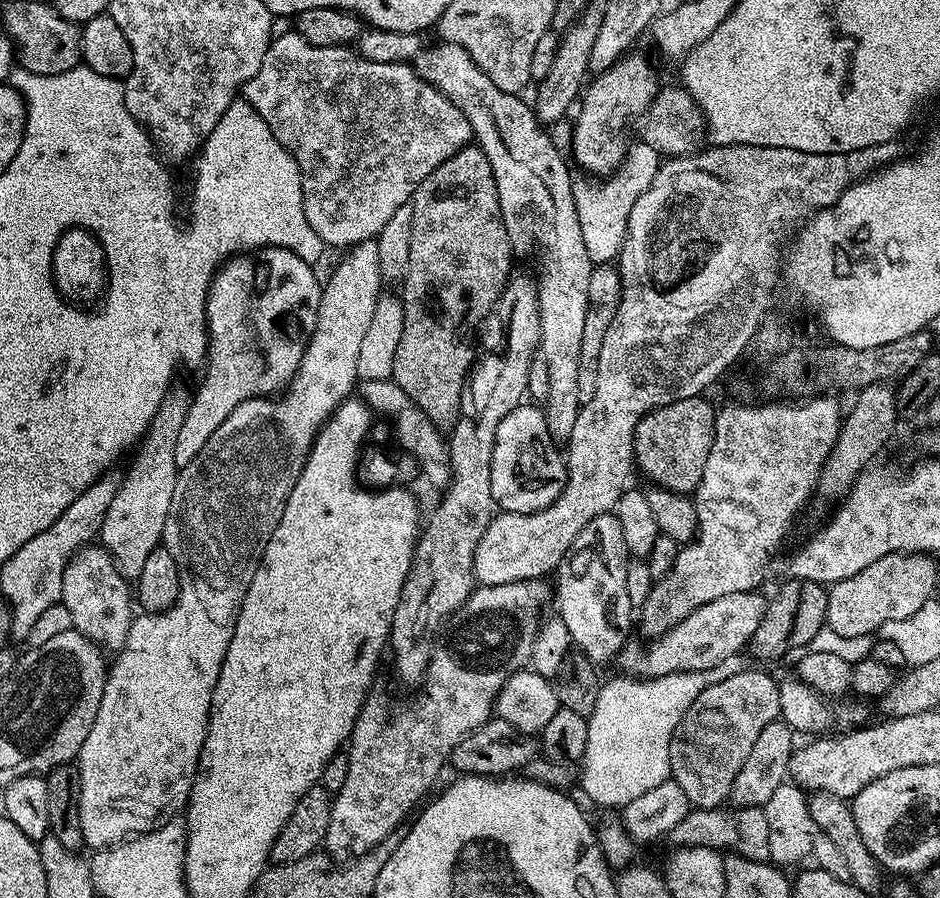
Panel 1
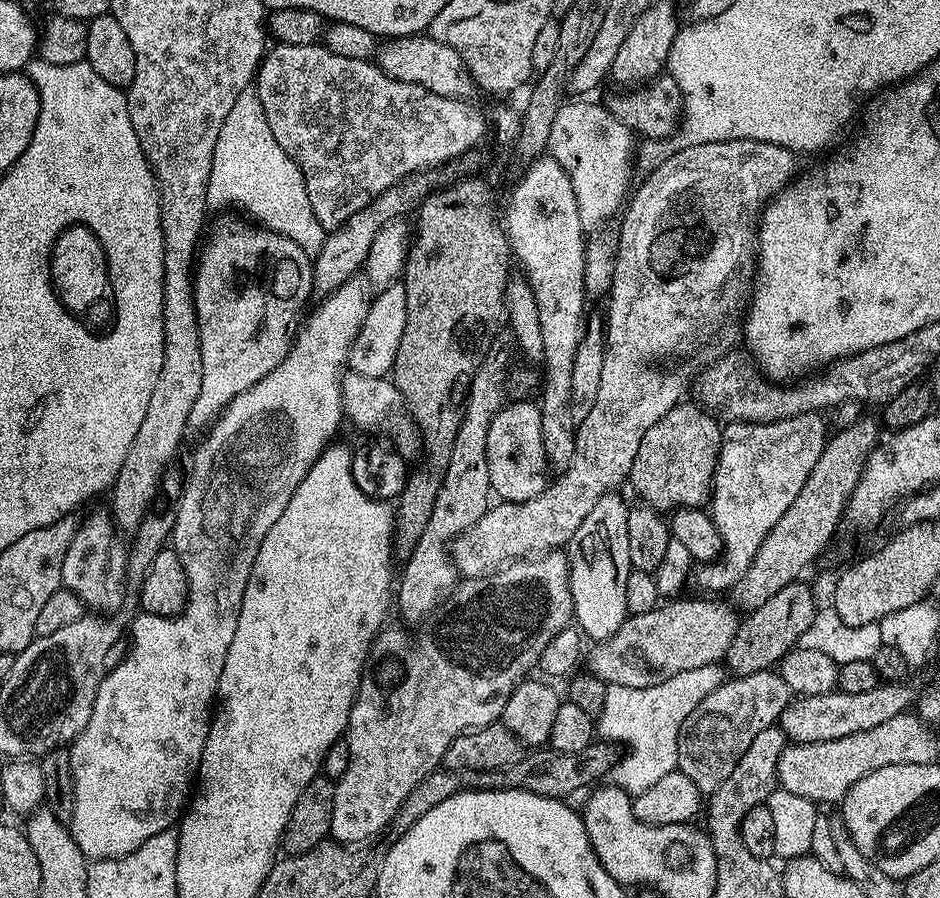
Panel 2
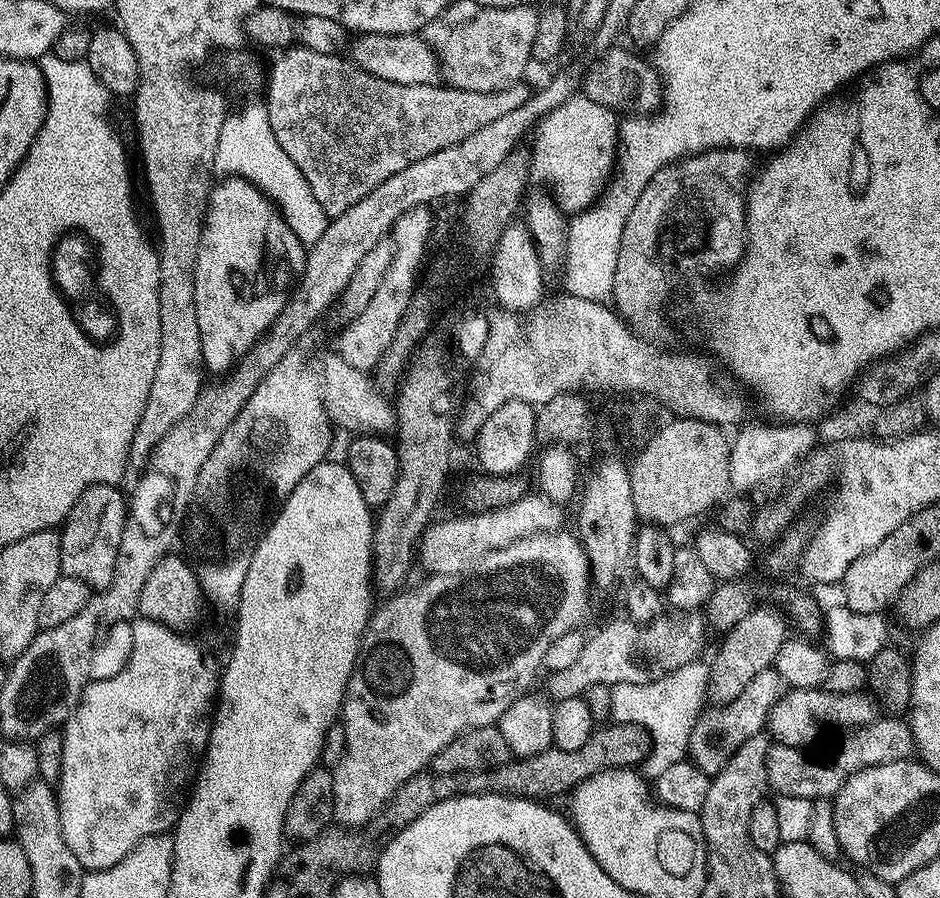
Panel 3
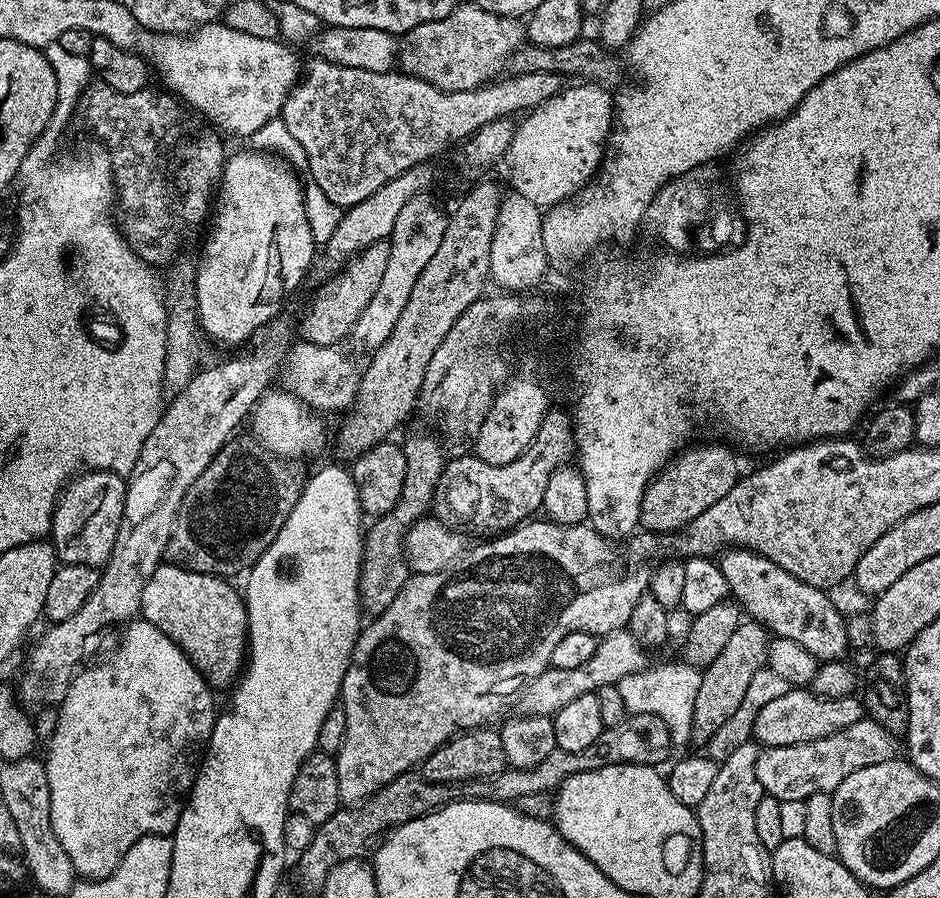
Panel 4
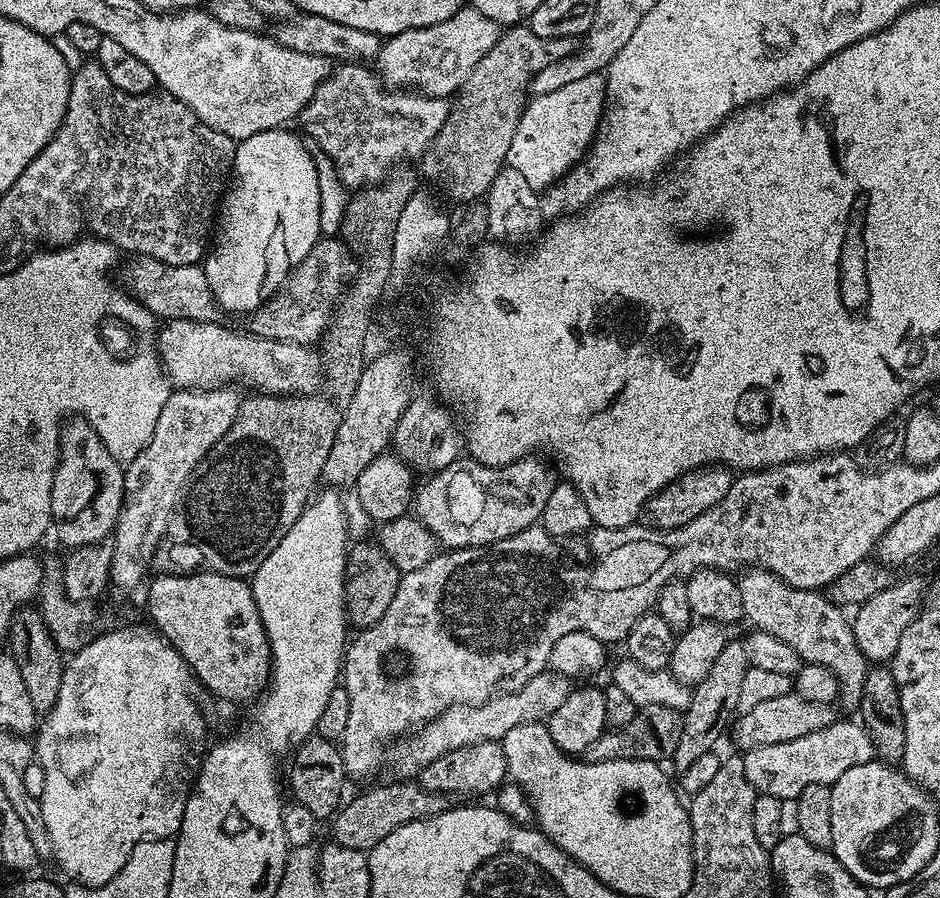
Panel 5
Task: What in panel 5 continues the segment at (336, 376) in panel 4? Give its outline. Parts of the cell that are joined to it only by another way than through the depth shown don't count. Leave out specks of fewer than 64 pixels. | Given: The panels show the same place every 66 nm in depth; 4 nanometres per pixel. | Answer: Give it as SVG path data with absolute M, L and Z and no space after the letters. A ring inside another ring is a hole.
M170 320L159 329L156 338L154 347L161 364L164 365L164 375L168 377L168 383L177 389L218 388L245 384L248 390L269 396L311 396L319 393L322 388L321 357L319 360L307 344L254 336L248 330L235 332L232 328L223 328L220 322L210 320Z

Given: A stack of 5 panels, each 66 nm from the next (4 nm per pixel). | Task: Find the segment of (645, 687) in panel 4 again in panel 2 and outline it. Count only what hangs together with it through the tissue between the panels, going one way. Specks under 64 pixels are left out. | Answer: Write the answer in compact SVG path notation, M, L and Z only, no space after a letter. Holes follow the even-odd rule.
M719 663L686 670L652 687L609 684L602 714L596 718L596 732L601 739L622 746L624 744L629 750L611 768L613 785L635 796L650 790L663 775L675 771L679 730L698 703L723 684L727 676L725 667Z

